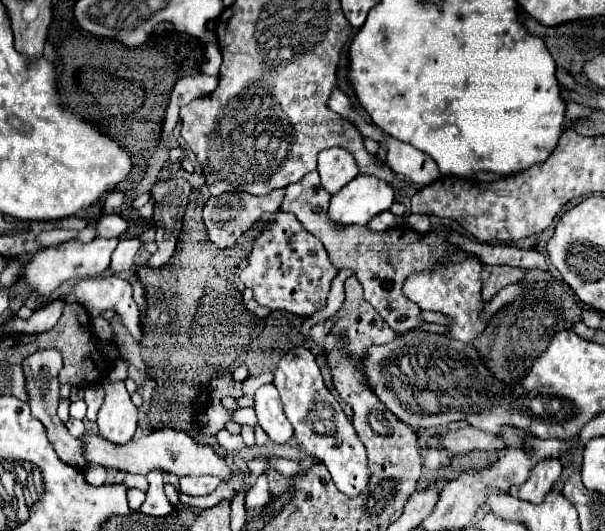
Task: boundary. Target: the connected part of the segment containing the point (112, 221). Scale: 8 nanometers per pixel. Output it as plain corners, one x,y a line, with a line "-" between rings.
103,216
97,226
97,236
121,236
127,228
129,224
121,216

